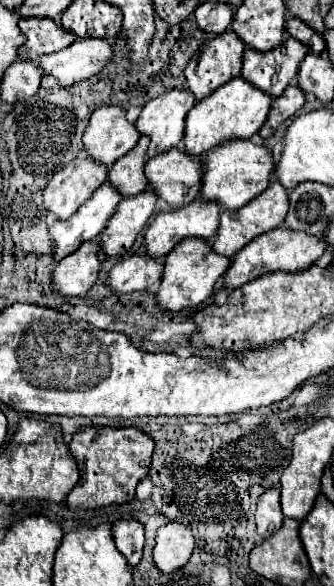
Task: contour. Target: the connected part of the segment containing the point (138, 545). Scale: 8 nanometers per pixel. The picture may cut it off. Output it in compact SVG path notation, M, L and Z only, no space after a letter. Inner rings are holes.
M118 520L112 524L112 536L120 554L128 560L128 566L136 566L142 558L144 528L136 520Z

